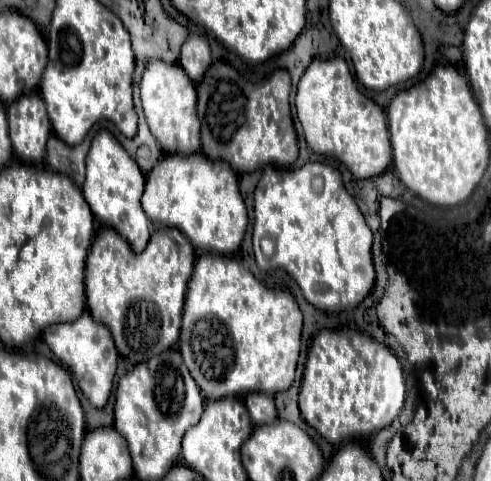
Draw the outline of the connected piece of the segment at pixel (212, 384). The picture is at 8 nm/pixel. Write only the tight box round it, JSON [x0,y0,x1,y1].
[179,253,301,401]

